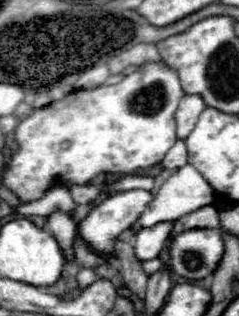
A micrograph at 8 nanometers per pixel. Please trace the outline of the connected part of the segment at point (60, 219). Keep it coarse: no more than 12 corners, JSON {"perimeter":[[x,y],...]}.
{"perimeter":[[55,210],[45,230],[57,238],[65,258],[73,258],[73,218]]}

